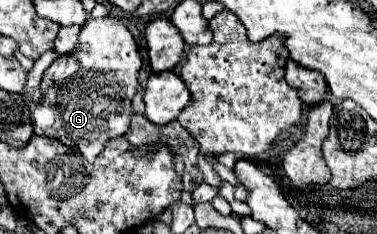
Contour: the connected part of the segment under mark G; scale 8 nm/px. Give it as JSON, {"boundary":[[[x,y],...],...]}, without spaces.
{"boundary":[[[99,17],[99,19],[87,19],[85,25],[81,27],[79,35],[79,47],[71,55],[63,55],[61,59],[55,61],[55,67],[51,67],[43,73],[41,81],[41,93],[43,99],[39,105],[31,107],[31,123],[35,127],[37,135],[47,135],[53,139],[63,141],[71,149],[77,149],[87,157],[87,161],[93,161],[103,145],[119,135],[125,135],[127,125],[131,121],[131,99],[137,93],[139,81],[137,73],[141,69],[143,61],[137,49],[137,43],[131,35],[131,31],[115,17]]]}

